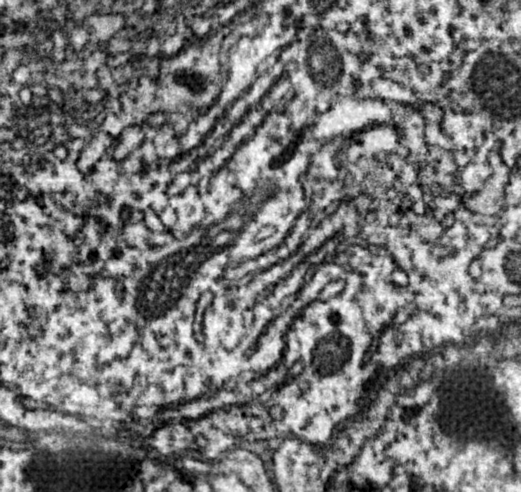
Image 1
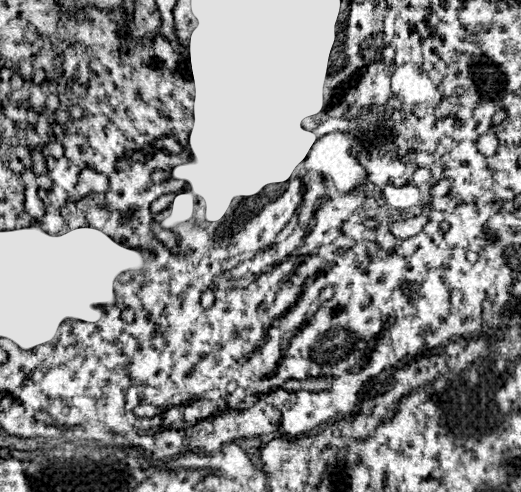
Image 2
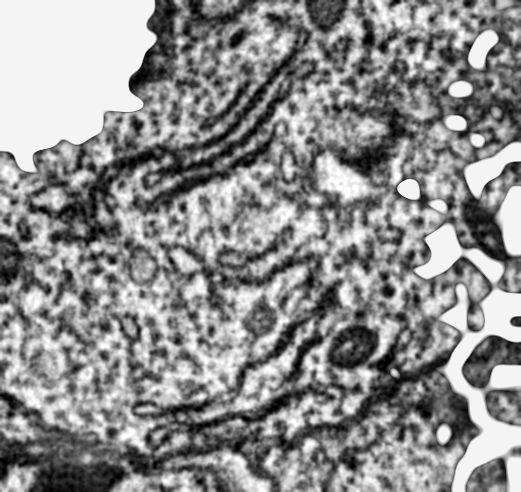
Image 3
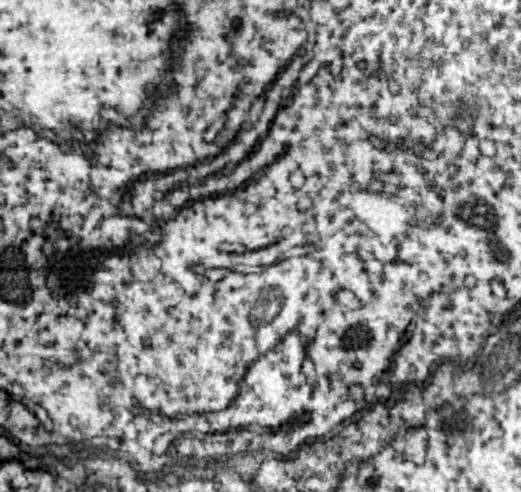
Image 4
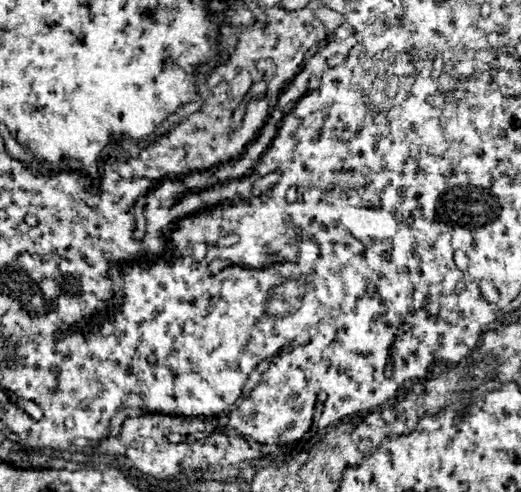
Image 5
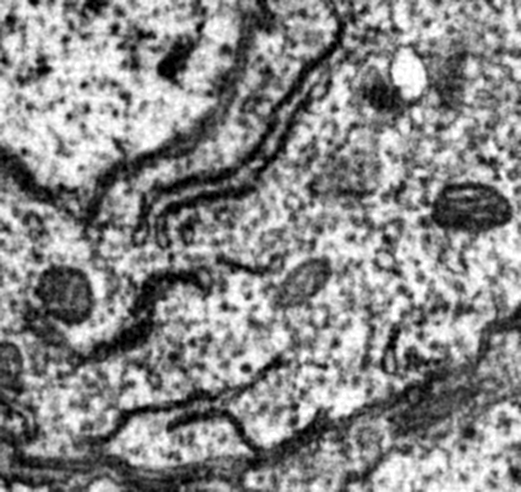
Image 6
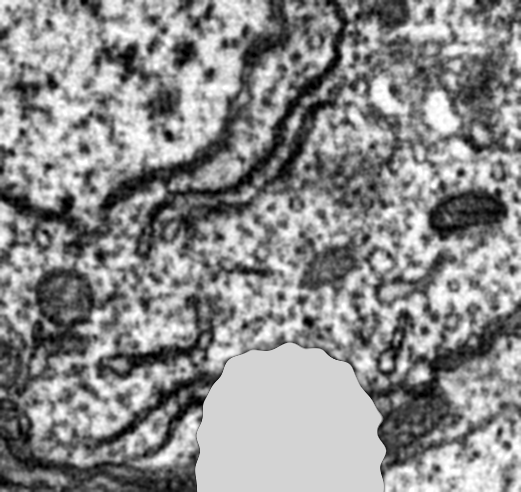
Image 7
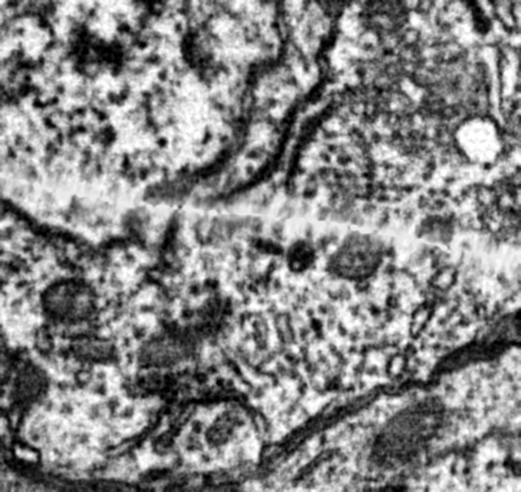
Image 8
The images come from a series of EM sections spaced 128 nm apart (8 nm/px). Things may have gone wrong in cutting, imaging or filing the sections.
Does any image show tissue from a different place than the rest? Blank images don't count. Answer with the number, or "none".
none

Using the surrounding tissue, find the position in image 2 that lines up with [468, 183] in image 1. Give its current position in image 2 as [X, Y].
[465, 175]

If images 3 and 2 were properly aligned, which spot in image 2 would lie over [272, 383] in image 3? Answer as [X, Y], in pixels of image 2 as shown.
[265, 379]

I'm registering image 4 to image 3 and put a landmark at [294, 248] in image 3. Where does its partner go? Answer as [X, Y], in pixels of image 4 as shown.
[298, 239]

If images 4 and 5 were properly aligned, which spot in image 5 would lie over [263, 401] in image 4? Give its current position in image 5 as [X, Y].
[265, 405]

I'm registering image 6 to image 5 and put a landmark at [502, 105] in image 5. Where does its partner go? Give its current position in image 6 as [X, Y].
[504, 102]

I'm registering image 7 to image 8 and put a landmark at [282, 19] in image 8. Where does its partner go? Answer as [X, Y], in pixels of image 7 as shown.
[293, 18]

